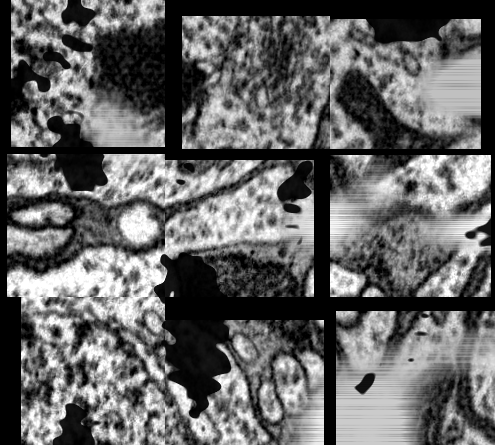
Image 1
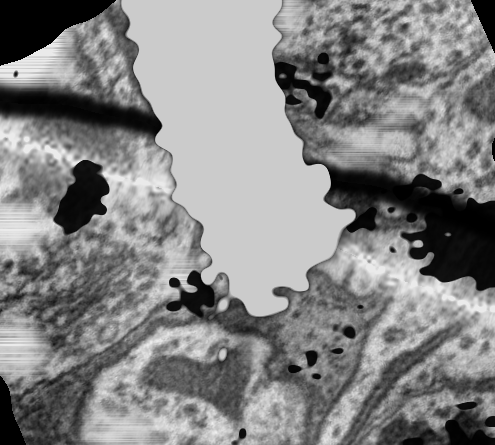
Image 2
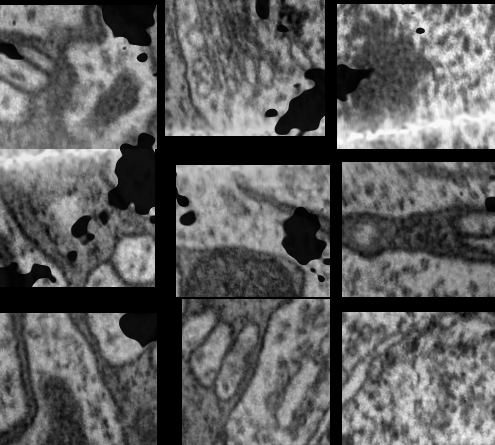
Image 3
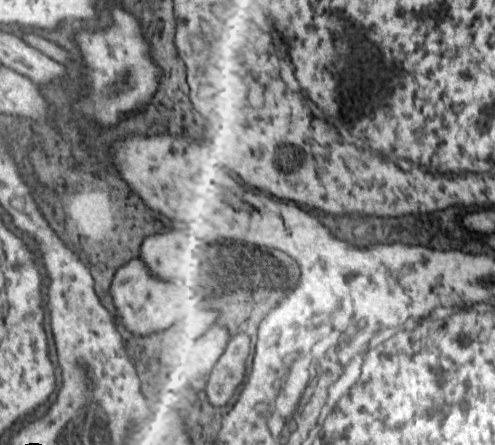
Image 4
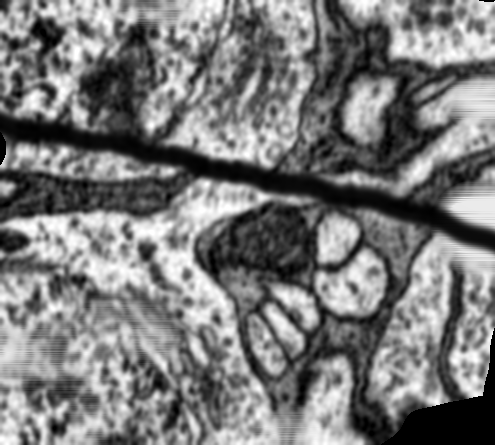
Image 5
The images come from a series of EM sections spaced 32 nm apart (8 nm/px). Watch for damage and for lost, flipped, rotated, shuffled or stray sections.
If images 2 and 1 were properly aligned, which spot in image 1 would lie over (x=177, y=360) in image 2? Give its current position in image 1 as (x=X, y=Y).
(x=351, y=114)

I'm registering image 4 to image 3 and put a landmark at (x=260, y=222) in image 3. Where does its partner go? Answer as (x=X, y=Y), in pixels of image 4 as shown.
(x=257, y=215)

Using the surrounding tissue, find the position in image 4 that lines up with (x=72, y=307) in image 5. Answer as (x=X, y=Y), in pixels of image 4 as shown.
(x=426, y=341)

